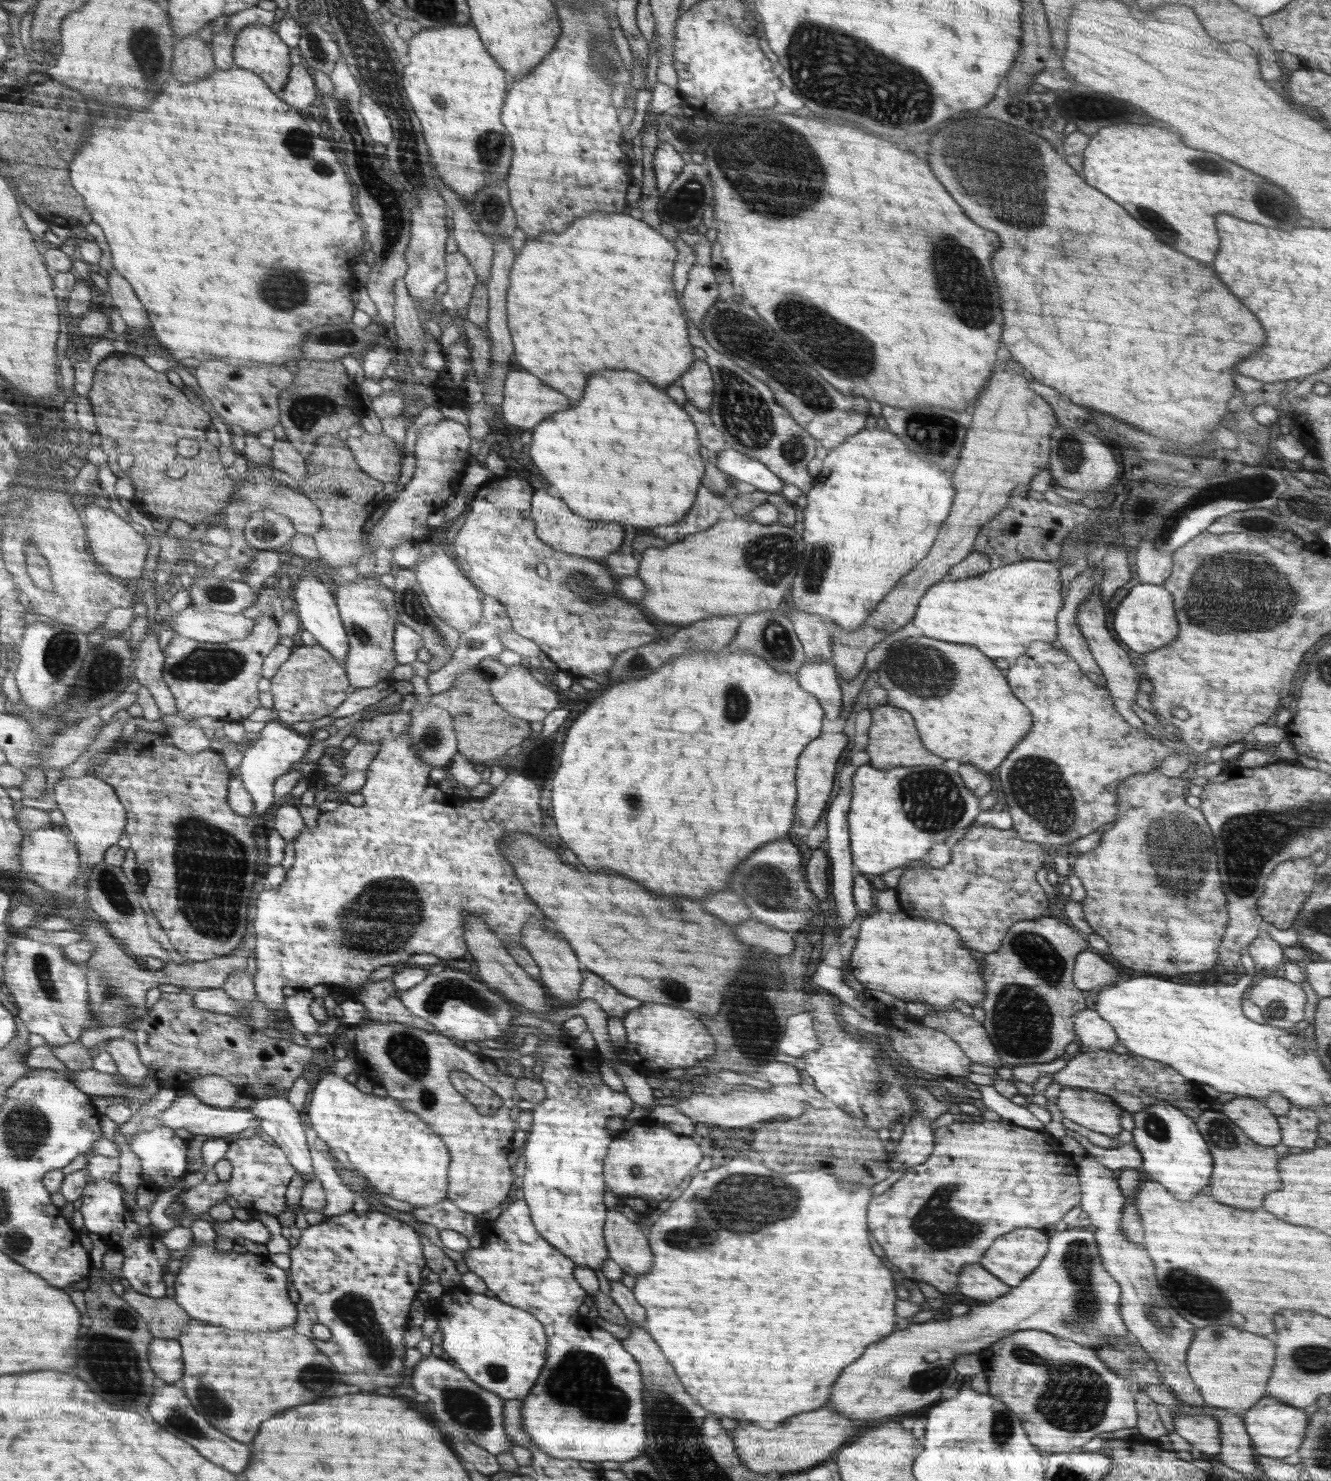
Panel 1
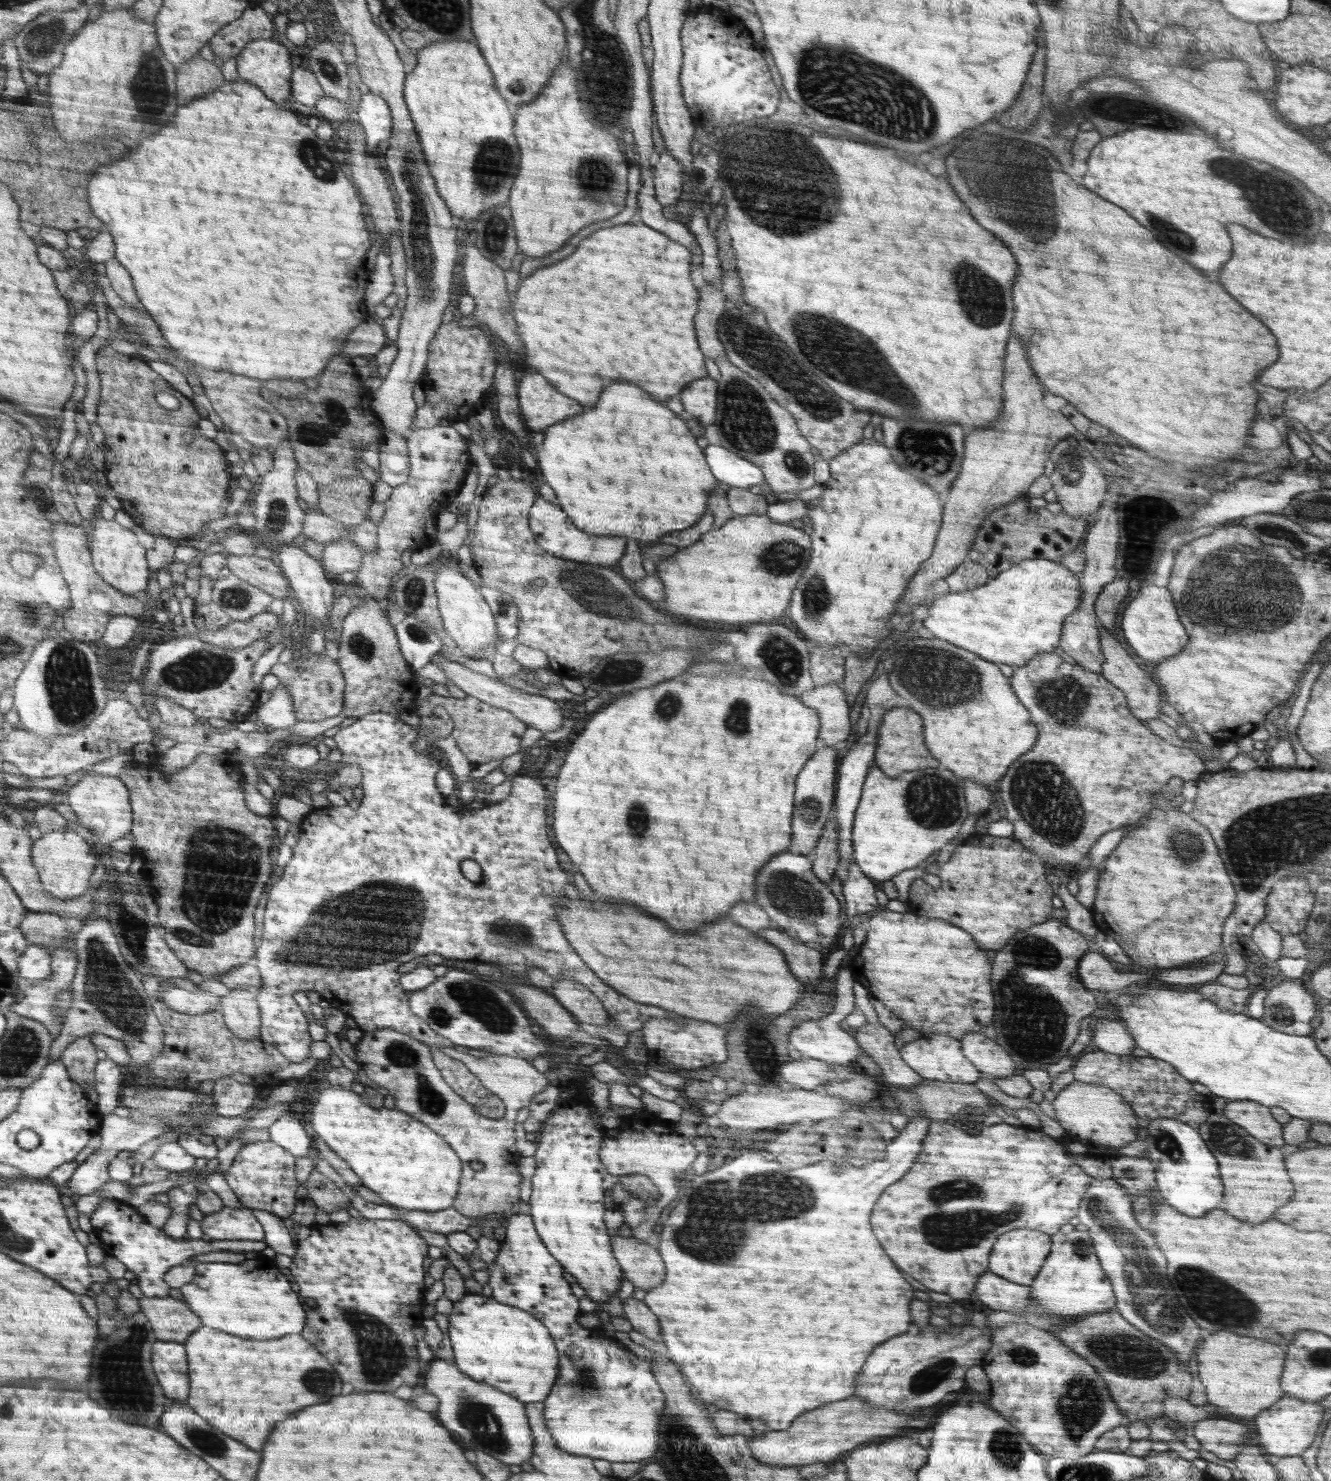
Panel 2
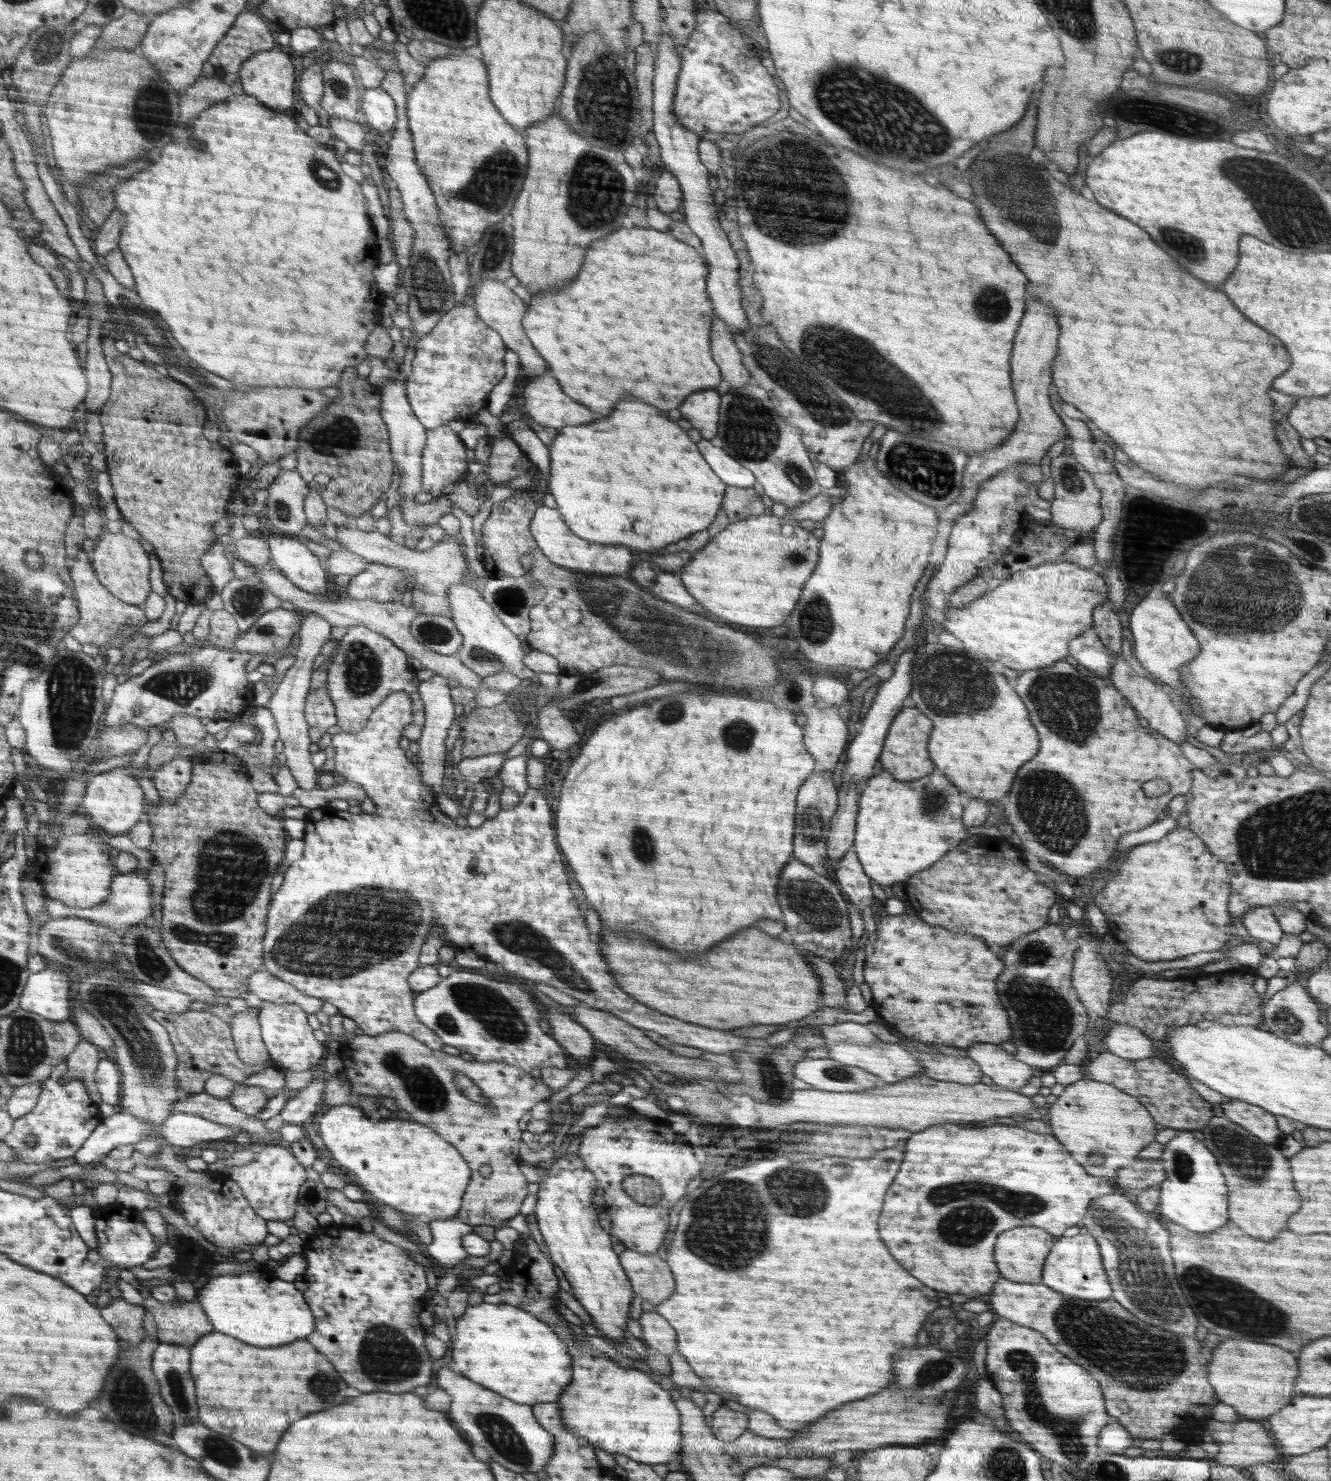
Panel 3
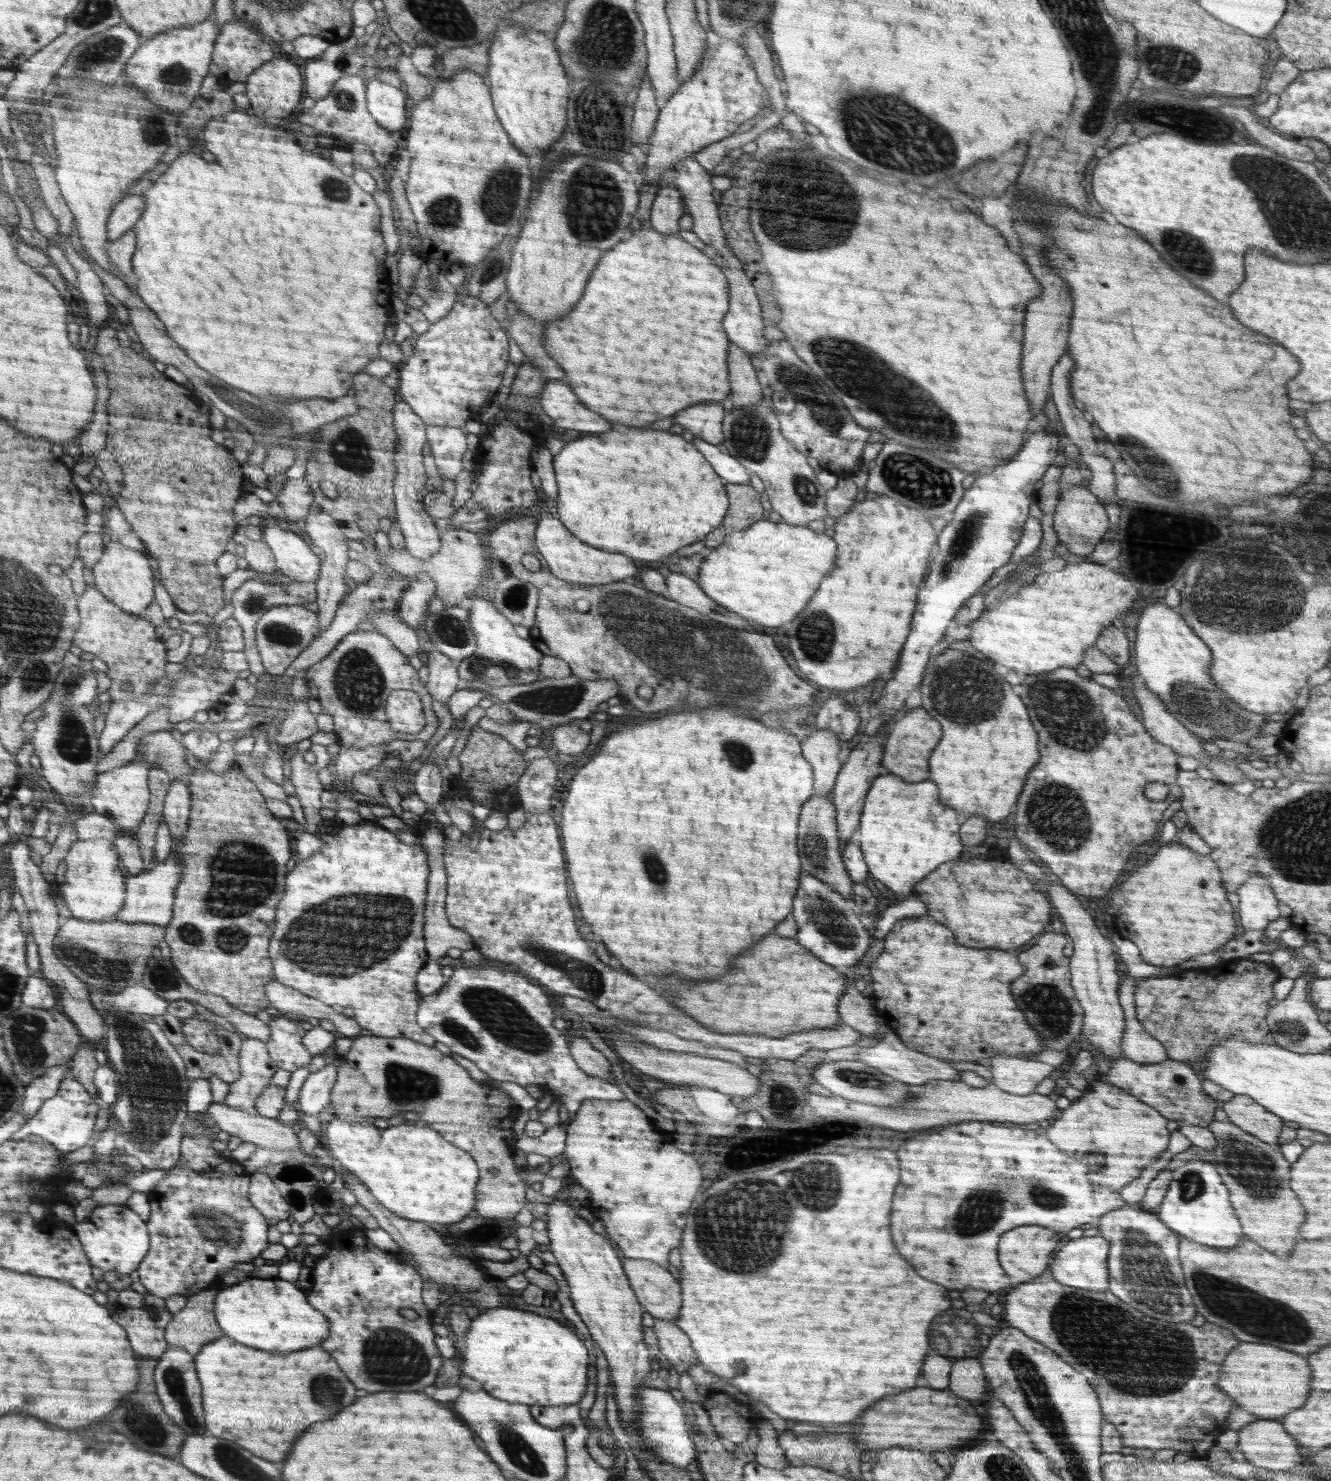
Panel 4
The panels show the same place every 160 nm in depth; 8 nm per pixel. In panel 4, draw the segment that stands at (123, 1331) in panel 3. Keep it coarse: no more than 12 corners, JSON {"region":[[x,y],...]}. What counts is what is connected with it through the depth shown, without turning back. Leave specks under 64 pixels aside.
{"region":[[119,1306],[132,1350],[158,1360],[170,1346],[155,1310]]}

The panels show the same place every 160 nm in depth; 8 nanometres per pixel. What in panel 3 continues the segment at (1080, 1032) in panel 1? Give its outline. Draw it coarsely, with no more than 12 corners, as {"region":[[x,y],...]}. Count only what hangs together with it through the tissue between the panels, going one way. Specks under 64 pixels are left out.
{"region":[[1112,1023],[1103,1038],[1111,1053],[1130,1061],[1154,1054],[1135,1026]]}

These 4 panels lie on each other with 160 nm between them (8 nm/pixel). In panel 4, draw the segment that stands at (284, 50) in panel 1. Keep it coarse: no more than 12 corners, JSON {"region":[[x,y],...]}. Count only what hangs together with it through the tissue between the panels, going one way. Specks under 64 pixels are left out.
{"region":[[272,59],[245,82],[251,112],[284,120],[302,98],[298,66]]}

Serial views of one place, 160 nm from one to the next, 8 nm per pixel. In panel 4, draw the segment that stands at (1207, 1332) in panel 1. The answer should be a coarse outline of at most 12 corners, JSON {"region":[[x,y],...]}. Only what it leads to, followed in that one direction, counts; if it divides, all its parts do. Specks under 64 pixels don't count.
{"region":[[1244,1342],[1226,1356],[1220,1388],[1259,1418],[1306,1404],[1302,1356]]}

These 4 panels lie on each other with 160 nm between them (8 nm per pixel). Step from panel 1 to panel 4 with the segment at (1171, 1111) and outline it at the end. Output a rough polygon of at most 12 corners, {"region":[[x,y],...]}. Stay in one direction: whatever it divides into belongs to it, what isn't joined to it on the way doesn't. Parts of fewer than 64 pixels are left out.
{"region":[[1214,1161],[1172,1172],[1157,1218],[1184,1238],[1234,1248],[1242,1228]]}

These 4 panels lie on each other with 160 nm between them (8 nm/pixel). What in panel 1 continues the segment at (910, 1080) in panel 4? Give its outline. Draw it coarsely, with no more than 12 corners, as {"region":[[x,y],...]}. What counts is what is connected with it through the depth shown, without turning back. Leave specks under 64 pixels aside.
{"region":[[808,1011],[790,1017],[779,1052],[800,1058],[821,1048]]}

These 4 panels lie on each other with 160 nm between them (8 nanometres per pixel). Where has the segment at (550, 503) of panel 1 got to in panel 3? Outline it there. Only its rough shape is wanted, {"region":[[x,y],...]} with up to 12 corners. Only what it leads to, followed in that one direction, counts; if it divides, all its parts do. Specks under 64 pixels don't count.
{"region":[[541,505],[532,535],[552,564],[624,576],[626,546],[588,542]]}

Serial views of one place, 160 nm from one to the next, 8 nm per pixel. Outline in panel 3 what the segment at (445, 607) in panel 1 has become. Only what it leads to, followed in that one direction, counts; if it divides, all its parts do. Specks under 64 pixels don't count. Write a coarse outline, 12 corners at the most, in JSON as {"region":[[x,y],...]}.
{"region":[[449,588],[450,618],[462,636],[456,655],[482,678],[500,671],[523,681],[520,640],[480,589]]}

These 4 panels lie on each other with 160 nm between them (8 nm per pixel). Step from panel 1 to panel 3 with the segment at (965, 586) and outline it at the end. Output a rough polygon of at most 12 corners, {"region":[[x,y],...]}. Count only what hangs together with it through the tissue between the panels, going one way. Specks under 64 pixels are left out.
{"region":[[1057,561],[945,610],[944,632],[1019,673],[1069,655],[1107,579]]}

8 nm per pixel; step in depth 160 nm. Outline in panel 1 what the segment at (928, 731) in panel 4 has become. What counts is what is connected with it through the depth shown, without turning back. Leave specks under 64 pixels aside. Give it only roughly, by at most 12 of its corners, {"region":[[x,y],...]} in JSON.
{"region":[[871,708],[869,764],[938,765],[918,738],[913,716]]}

